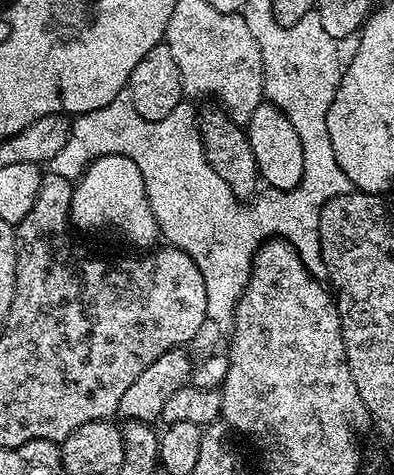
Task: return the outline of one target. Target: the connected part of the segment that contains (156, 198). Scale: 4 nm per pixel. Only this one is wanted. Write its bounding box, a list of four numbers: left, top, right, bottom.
[47,93,284,285]

